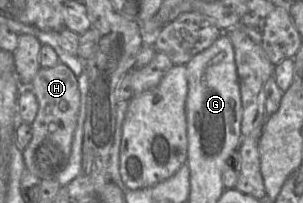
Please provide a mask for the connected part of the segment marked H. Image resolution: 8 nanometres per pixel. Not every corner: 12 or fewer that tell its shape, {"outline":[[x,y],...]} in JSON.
{"outline":[[40,68],[26,170],[56,180],[68,163],[80,107],[78,78]]}

